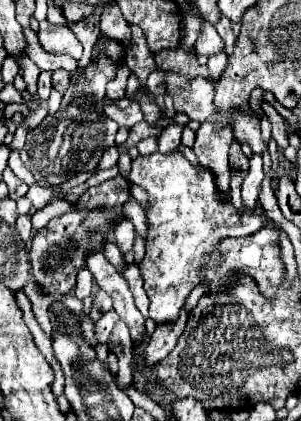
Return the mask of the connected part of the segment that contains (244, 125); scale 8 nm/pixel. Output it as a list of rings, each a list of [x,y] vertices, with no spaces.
[[[236,113],[232,123],[234,123],[232,129],[234,129],[236,139],[248,141],[248,145],[252,147],[252,151],[258,153],[258,155],[262,155],[264,149],[266,149],[266,143],[264,143],[264,139],[260,135],[260,119],[248,117],[244,113]]]

